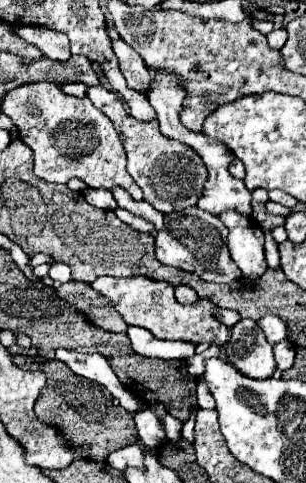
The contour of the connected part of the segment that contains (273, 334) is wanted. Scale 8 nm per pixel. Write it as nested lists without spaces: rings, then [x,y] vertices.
[[[263,317],[259,319],[259,327],[263,327],[263,333],[267,335],[267,341],[285,341],[289,331],[287,331],[287,323],[283,319],[277,317]]]

